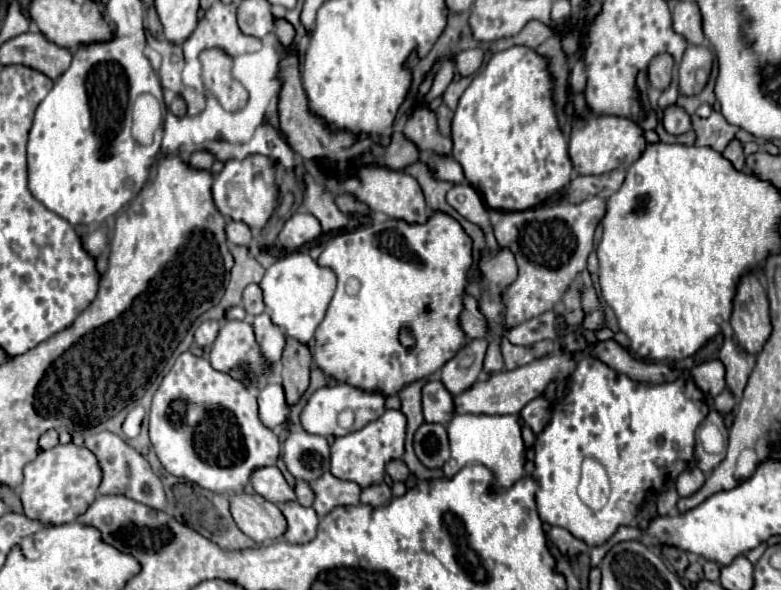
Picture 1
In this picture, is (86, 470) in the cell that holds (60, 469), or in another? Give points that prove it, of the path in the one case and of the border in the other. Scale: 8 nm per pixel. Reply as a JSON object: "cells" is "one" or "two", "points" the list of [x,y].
{"cells":"one","points":[[74,466]]}

